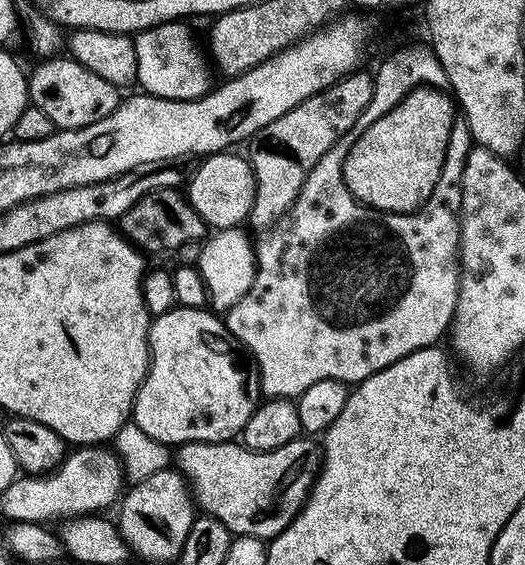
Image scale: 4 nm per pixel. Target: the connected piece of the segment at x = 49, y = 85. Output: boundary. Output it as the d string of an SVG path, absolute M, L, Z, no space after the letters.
M54 56L36 64L27 76L30 103L43 110L58 129L74 130L93 124L113 112L121 101L118 87L69 56Z

